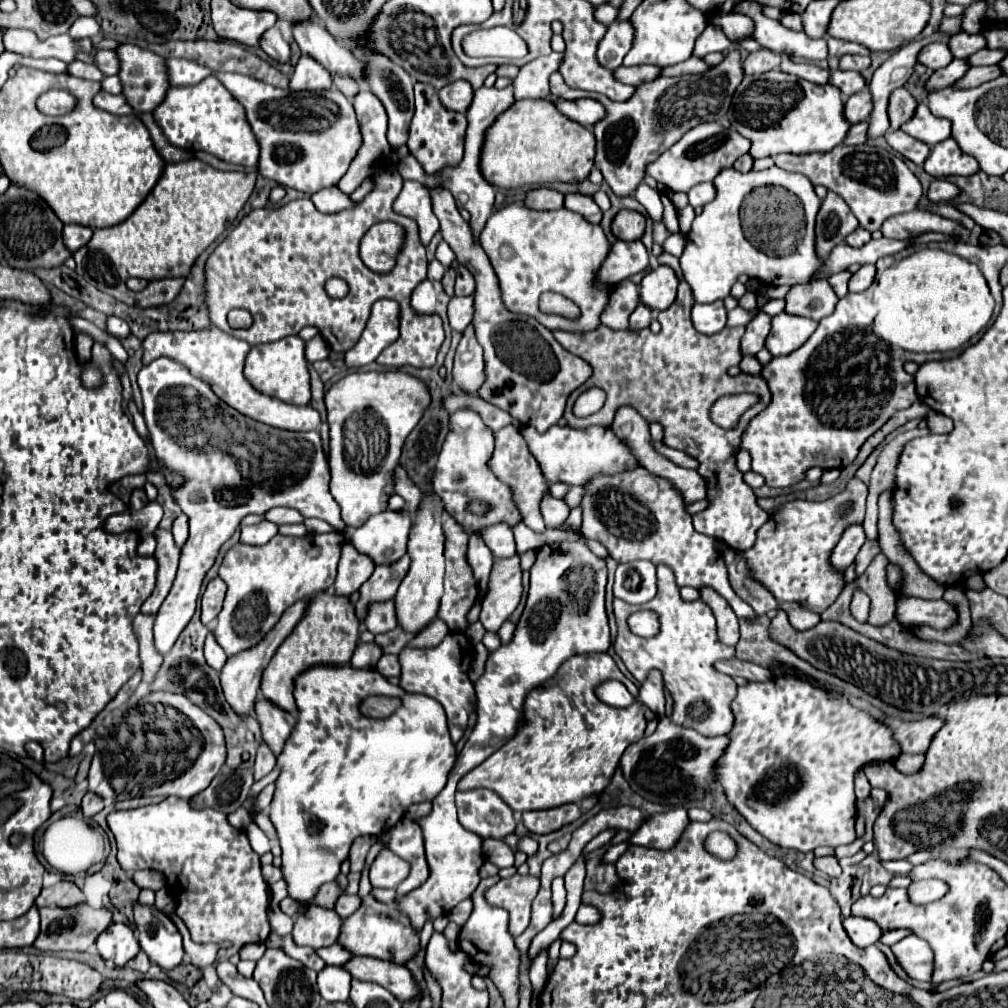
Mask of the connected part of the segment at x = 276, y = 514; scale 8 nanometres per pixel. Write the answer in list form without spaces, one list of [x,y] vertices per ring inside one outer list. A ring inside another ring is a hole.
[[[272,507],[266,511],[264,515],[268,521],[274,521],[276,525],[282,525],[282,523],[302,523],[304,517],[296,511],[296,509],[290,509],[290,507]]]

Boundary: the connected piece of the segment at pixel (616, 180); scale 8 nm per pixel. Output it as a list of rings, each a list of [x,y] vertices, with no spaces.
[[[730,49],[724,61],[706,73],[682,75],[682,77],[658,77],[646,85],[638,85],[634,95],[622,103],[610,101],[606,95],[570,89],[560,73],[550,77],[550,91],[560,99],[590,97],[604,105],[606,117],[594,123],[596,135],[596,169],[602,171],[606,183],[616,195],[630,195],[644,179],[646,163],[654,161],[658,153],[664,153],[674,141],[678,141],[688,129],[704,121],[720,121],[732,101],[736,87],[744,77],[744,67],[738,49]]]

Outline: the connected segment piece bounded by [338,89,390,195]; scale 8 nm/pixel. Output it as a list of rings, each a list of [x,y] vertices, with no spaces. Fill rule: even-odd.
[[[362,89],[352,103],[362,131],[362,147],[358,149],[356,157],[350,163],[350,169],[338,183],[338,189],[348,195],[362,183],[362,179],[372,175],[378,161],[384,159],[386,153],[390,153],[390,145],[386,141],[388,117],[384,107],[380,105],[380,99],[372,91]]]

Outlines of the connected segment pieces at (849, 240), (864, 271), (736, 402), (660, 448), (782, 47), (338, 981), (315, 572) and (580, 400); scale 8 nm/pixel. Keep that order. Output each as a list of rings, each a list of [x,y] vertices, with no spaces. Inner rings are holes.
[[[858,227],[858,229],[856,229],[854,233],[850,233],[844,241],[846,241],[846,245],[850,245],[850,247],[858,249],[858,247],[866,245],[866,241],[870,241],[870,231],[866,231],[866,229]]]
[[[864,265],[864,267],[860,267],[860,269],[850,277],[848,291],[850,291],[850,293],[866,291],[866,289],[872,285],[872,281],[874,281],[874,273],[876,273],[876,267],[874,267],[874,265]]]
[[[738,393],[738,395],[726,395],[726,397],[720,397],[718,401],[714,401],[714,405],[710,407],[710,419],[728,429],[728,427],[734,427],[740,419],[740,415],[756,403],[756,395],[748,395],[748,393]]]
[[[652,441],[652,447],[654,447],[660,455],[664,455],[666,459],[670,459],[670,461],[672,461],[672,463],[676,463],[676,465],[694,470],[698,469],[698,461],[694,461],[694,458],[686,455],[686,453],[682,451],[676,451],[676,449],[666,447],[662,441]]]
[[[744,1],[734,7],[734,11],[740,11],[754,19],[754,39],[768,47],[774,53],[788,55],[790,59],[810,59],[820,61],[826,59],[826,39],[810,39],[804,31],[792,31],[786,29],[780,21],[768,19],[760,13],[760,3],[756,1]]]
[[[326,965],[318,973],[318,991],[328,1003],[346,1003],[350,991],[350,973],[342,967]]]
[[[338,531],[322,533],[322,535],[304,535],[304,537],[288,537],[288,535],[274,535],[266,545],[252,547],[244,543],[236,543],[222,559],[218,575],[228,585],[224,607],[218,615],[216,623],[216,639],[220,647],[228,653],[240,653],[240,649],[248,649],[256,645],[264,633],[268,633],[278,617],[294,605],[294,601],[316,593],[318,589],[330,589],[336,579],[336,567],[340,561],[340,551],[344,545],[344,535]],[[252,599],[264,599],[266,611],[264,615],[240,617],[242,603],[252,603]]]
[[[592,387],[579,395],[574,403],[574,414],[578,417],[589,416],[602,408],[606,399],[603,390]]]

